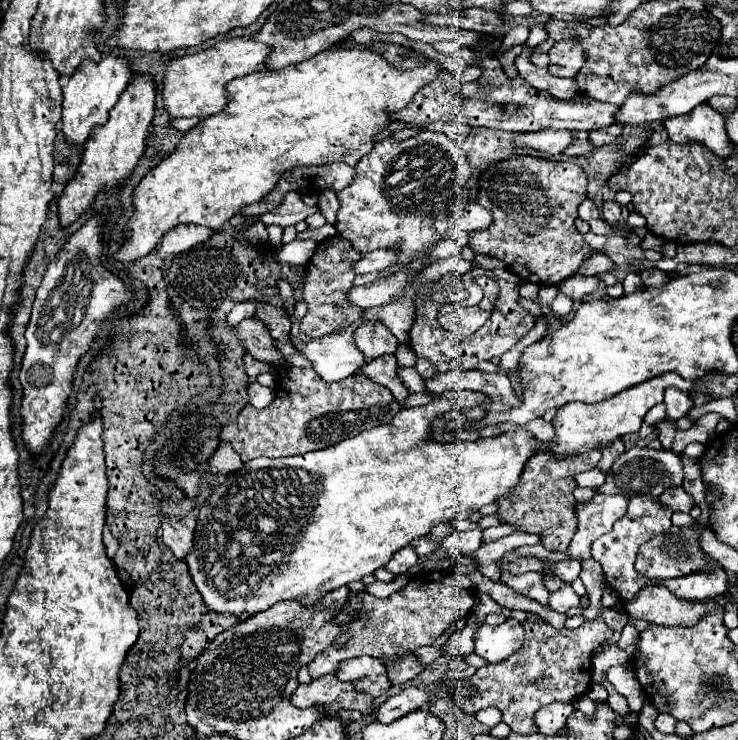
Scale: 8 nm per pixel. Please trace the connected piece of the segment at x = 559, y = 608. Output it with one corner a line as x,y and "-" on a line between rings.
563,584
557,592
549,596
549,608
555,612
567,612
567,608
571,606
579,606
579,596
569,584

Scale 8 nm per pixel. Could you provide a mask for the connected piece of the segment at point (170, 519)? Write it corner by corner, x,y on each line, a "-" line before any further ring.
163,516
161,528
163,542
171,548
175,558
183,560
193,550
193,530
189,530
177,516

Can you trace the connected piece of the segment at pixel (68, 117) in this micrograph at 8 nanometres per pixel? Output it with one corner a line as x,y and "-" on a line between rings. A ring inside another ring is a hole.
103,54
103,60
99,64
93,64
91,60
85,60
81,64
81,70
77,70
67,84
63,86
63,134
67,144
71,146
83,146
91,132
97,126
103,126
109,118
109,110
119,100
121,92
127,88
131,78
129,62
117,56

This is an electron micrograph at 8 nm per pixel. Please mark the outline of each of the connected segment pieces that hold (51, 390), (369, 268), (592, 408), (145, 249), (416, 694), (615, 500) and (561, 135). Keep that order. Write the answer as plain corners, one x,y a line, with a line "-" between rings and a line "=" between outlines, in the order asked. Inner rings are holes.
103,214
93,216
67,240
57,258
47,266
43,282
37,288
37,298
25,332
27,350
19,374
25,392
21,404
23,440
33,454
39,454
49,446
51,434
63,418
79,358
89,350
93,336
107,316
133,296
131,288
107,272
99,260
103,218
=
373,250
373,252
367,252
359,262
353,264
353,272
355,274
379,272
379,270
385,270
389,264
393,264
393,260
397,260
397,252
393,252
393,250
=
669,374
669,376
657,376
657,380
649,380
649,384
637,384
637,388
629,388
629,392
621,392
621,396
613,396
609,400
603,400
601,404
581,404
573,402
565,408
559,408
553,418
555,436
551,442
537,440
535,452
551,452
557,460
571,458
589,450
601,450
609,446
613,440
635,434
639,426
643,424
643,416
659,402
663,402
663,392
667,386
677,386
685,392
693,390
693,382
681,380
681,376
=
367,44
363,50
357,50
357,48
349,48
349,50
325,50
325,52
319,52
317,56
301,62
301,64
293,64
281,72
273,72
273,70
257,70
253,74
247,74
247,76
241,76
241,78
235,78
231,80
227,86
225,86
225,92
227,92
227,106
219,112
219,114
213,114
209,118
203,118
199,120
197,126
193,126
175,146
175,150
165,156
165,160
155,166
141,182
139,186
133,190
133,216
127,220
125,224
125,232
129,232
131,236
125,238
125,244
115,252
115,260
123,262
123,264
131,264
131,262
137,262
139,258
145,258
149,252
155,250
155,246
159,244
161,236
169,230
173,230
175,226
179,224
197,224
197,226
207,226
211,230
221,230
229,218
233,214
239,212
239,208
243,208
245,204
253,204
257,200
261,200
261,196
269,194
273,190
273,184
277,184
281,172
287,172
289,168
297,168
297,166
311,166
311,164
329,164
329,162
345,162
345,164
351,164
355,166
365,154
371,152
373,148
373,136
381,130
385,130
389,126
389,118
387,114
389,112
395,112
395,110
401,110
405,108
413,96
419,92
419,88
423,88
425,84
429,84
431,80
437,78
439,70
443,68
439,62
435,60
425,60
425,66
421,68
413,68
413,70
407,70
407,72
401,72
397,68
393,68
383,56
377,56
369,46
373,44
=
405,688
397,696
385,700
377,710
375,710
375,720
381,724
391,724
397,718
403,718
405,714
423,708
429,698
433,696
433,688
421,690
421,688
=
597,494
589,504
577,504
577,532
567,548
569,558
591,558
593,540
611,532
613,524
625,516
627,498
619,494
=
541,130
541,132
531,132
531,134
517,134
513,136
511,144
515,148
533,148
547,152
551,156
557,156
563,152
573,142
571,132
561,132
561,130

